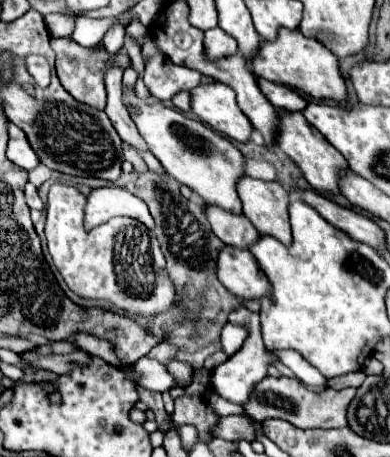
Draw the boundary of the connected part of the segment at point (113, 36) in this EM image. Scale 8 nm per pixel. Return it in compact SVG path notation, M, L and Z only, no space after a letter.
M115 23L103 37L103 45L109 53L117 53L121 47L123 47L123 35L125 35L125 29L123 25Z

